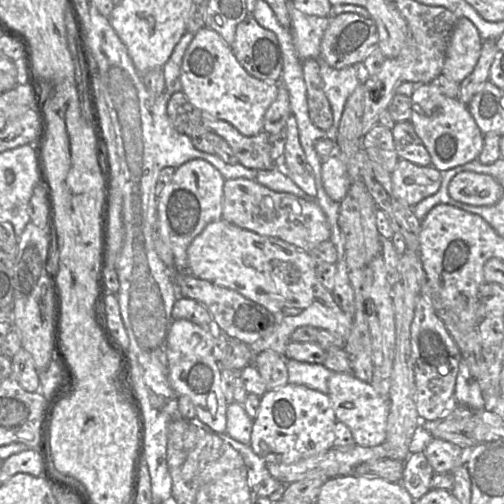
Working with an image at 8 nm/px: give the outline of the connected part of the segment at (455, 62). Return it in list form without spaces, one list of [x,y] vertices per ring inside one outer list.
[[[465,17],[458,19],[449,39],[442,74],[458,84],[462,82],[478,62],[482,42],[471,20]]]

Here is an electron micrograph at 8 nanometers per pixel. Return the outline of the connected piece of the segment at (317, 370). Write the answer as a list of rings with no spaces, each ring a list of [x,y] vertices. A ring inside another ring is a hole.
[[[288,360],[287,366],[289,383],[328,393],[328,380],[332,371],[323,364]]]

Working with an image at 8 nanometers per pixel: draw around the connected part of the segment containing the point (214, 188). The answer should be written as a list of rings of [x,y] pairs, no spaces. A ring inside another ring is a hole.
[[[190,160],[176,168],[172,180],[157,199],[157,236],[171,250],[174,272],[188,270],[187,249],[190,243],[211,222],[221,219],[223,189],[226,179],[211,163]]]

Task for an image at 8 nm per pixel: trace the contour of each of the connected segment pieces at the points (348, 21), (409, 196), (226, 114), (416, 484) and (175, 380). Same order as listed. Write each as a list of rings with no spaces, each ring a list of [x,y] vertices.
[[[342,13],[330,17],[321,41],[320,57],[334,69],[360,65],[377,44],[378,31],[371,18]]]
[[[399,159],[391,180],[393,193],[398,200],[413,207],[439,190],[442,172],[433,166],[419,166]]]
[[[204,27],[194,36],[181,65],[181,91],[196,108],[233,125],[244,136],[252,137],[263,130],[264,116],[279,93],[280,83],[269,83],[251,76],[238,62],[231,46],[214,30]]]
[[[420,450],[412,452],[404,461],[400,482],[415,501],[431,490],[431,480],[434,474],[424,450]]]
[[[186,319],[174,320],[166,337],[166,354],[169,382],[179,396],[186,396],[193,403],[196,418],[217,433],[225,433],[227,425],[227,402],[222,389],[222,367],[213,355],[217,338],[207,327]]]

